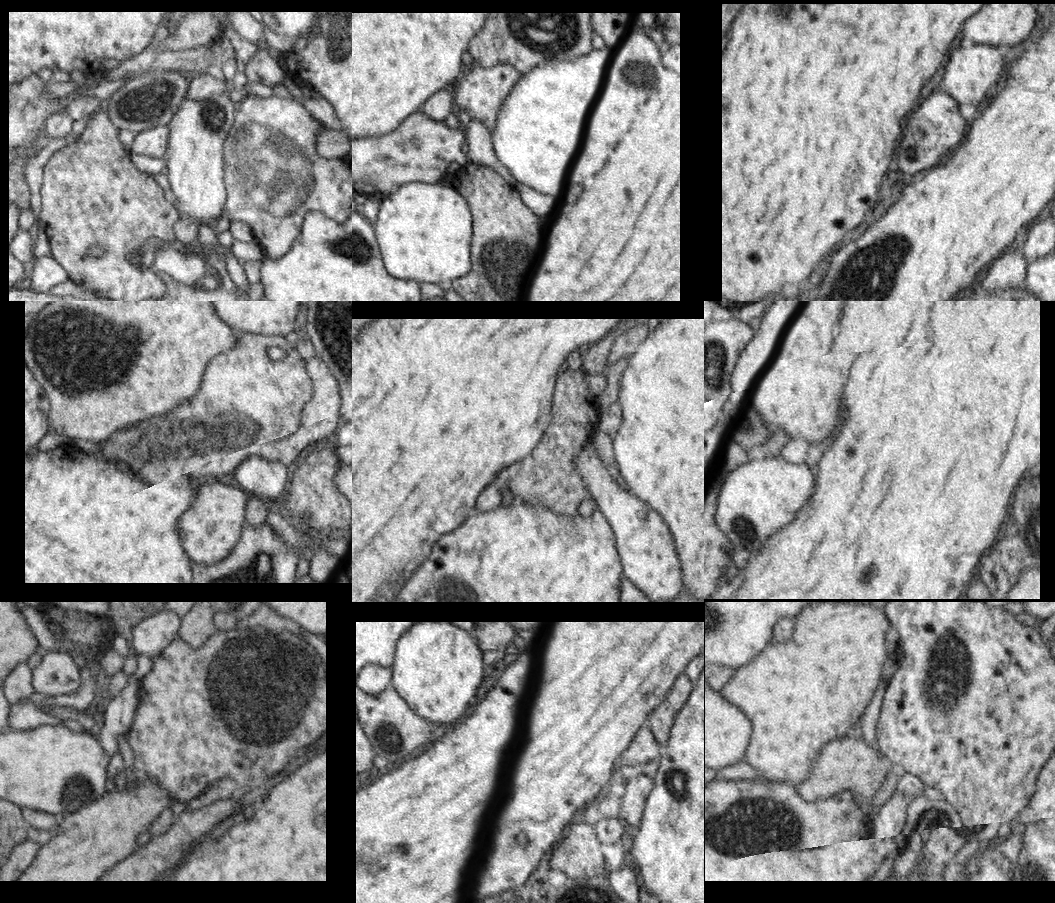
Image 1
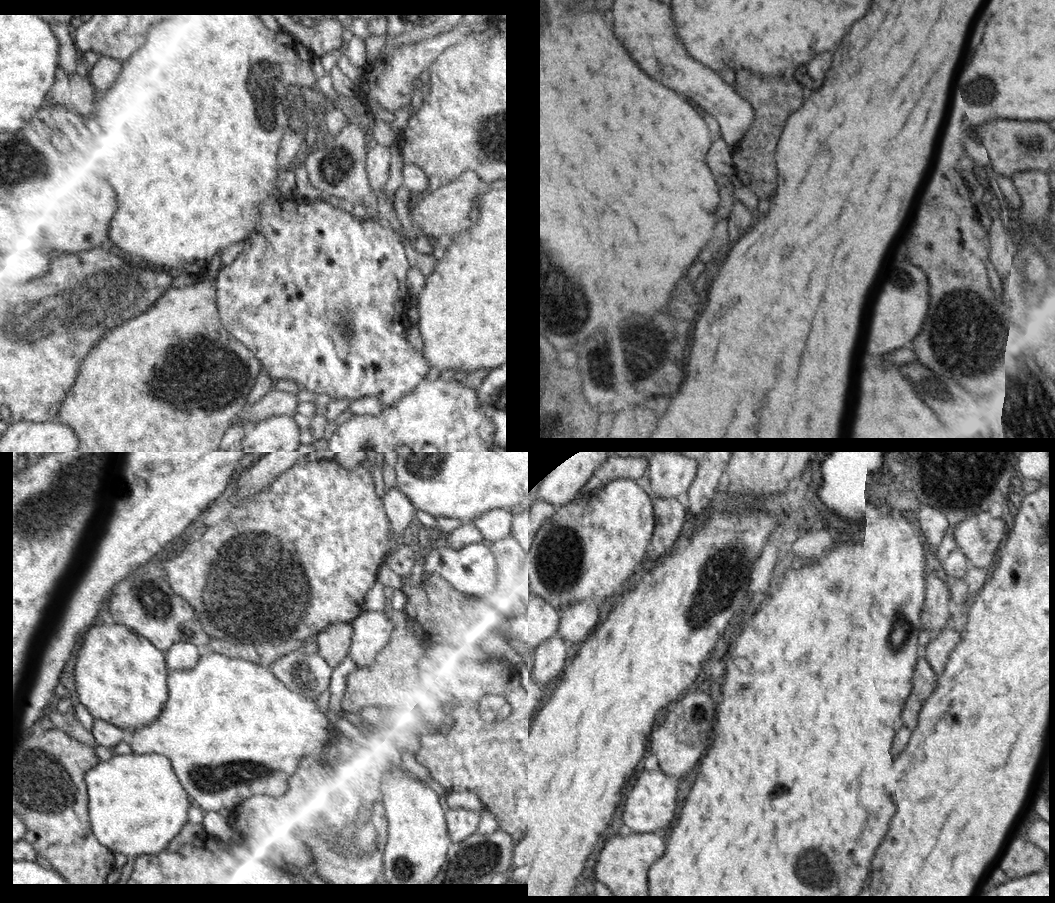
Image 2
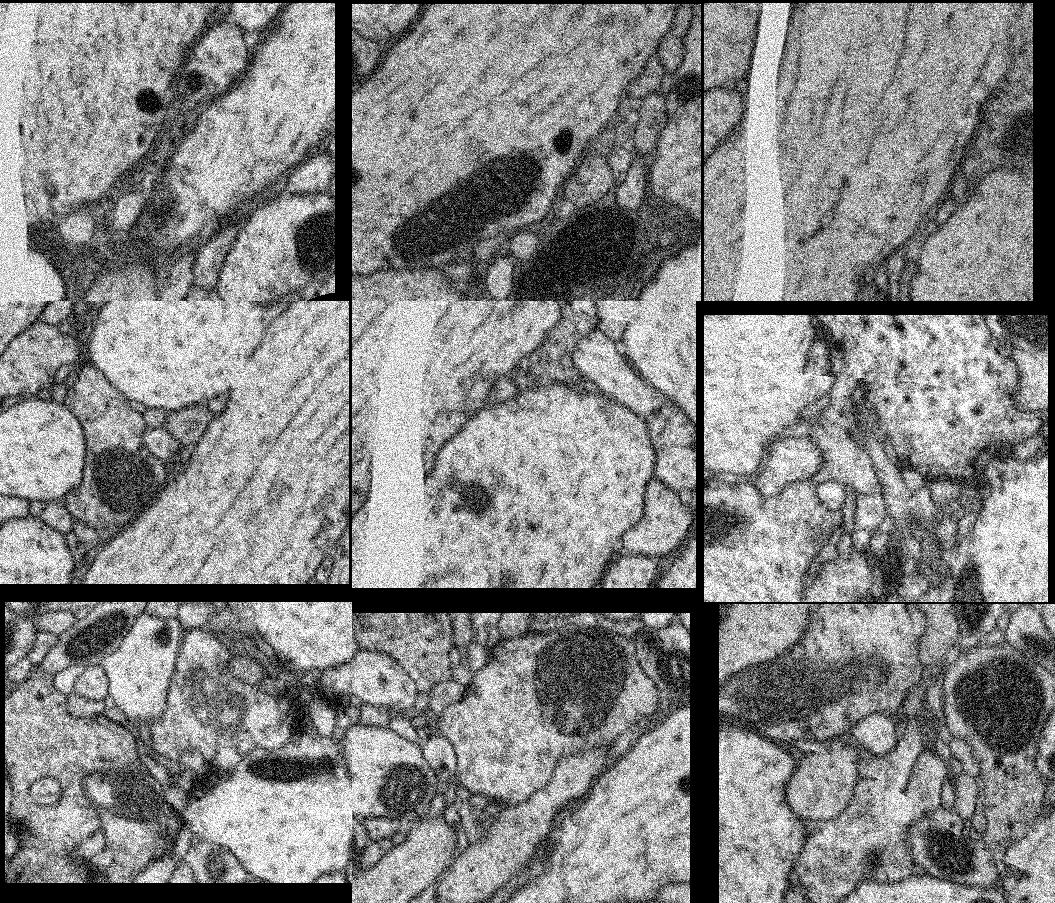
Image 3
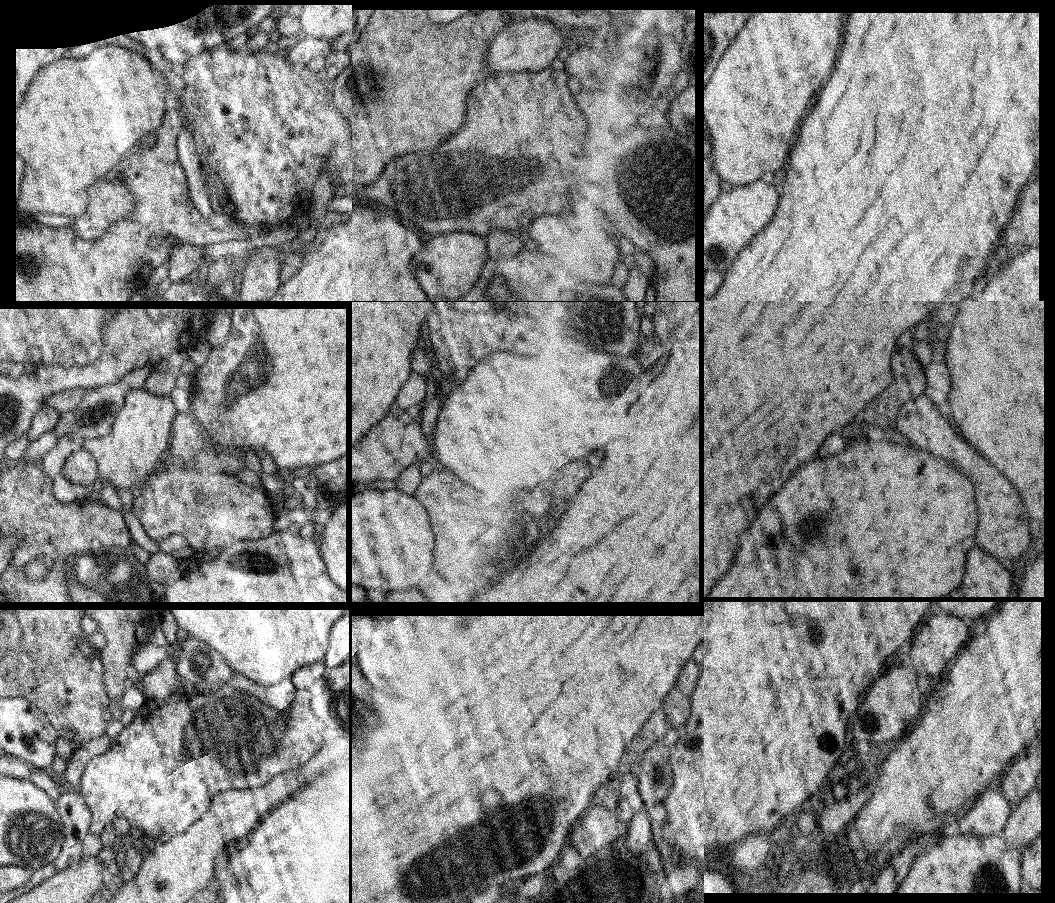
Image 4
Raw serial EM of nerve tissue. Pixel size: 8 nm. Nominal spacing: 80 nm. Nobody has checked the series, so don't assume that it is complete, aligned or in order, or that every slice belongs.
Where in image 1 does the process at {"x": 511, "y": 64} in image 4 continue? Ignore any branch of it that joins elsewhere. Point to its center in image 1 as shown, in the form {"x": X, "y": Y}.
{"x": 252, "y": 302}

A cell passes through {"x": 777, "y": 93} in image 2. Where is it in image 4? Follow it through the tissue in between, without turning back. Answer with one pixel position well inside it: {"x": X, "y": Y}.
{"x": 910, "y": 379}

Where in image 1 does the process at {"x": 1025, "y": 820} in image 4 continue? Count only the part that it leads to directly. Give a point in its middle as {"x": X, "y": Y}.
{"x": 1051, "y": 278}

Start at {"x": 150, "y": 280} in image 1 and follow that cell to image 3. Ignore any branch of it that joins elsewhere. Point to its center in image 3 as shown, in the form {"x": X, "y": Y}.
{"x": 31, "y": 728}

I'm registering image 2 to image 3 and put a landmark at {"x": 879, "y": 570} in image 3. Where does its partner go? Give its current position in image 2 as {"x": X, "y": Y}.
{"x": 361, "y": 107}

